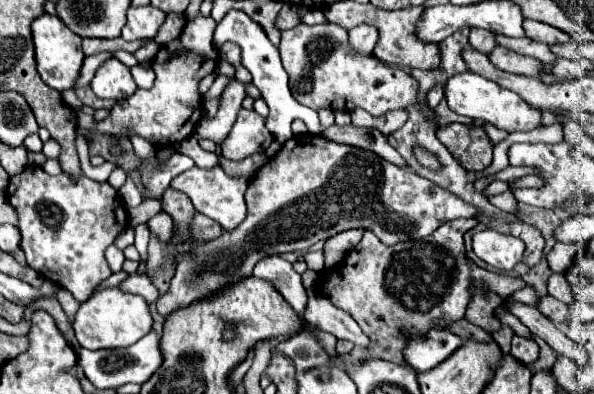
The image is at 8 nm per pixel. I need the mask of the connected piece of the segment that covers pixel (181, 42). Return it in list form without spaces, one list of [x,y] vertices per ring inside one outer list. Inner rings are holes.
[[[195,17],[189,21],[183,29],[183,33],[161,47],[159,55],[153,61],[153,71],[157,75],[155,85],[147,89],[137,89],[131,97],[115,103],[111,109],[111,115],[103,121],[93,121],[89,125],[89,115],[79,113],[77,115],[77,129],[91,129],[95,133],[109,133],[117,141],[127,141],[129,131],[135,131],[141,135],[145,141],[149,141],[155,147],[165,147],[165,145],[175,145],[187,139],[199,119],[201,119],[201,95],[197,93],[199,81],[215,71],[215,61],[217,61],[217,49],[213,47],[213,31],[215,31],[215,21],[211,17]],[[165,55],[175,55],[165,61]]]

